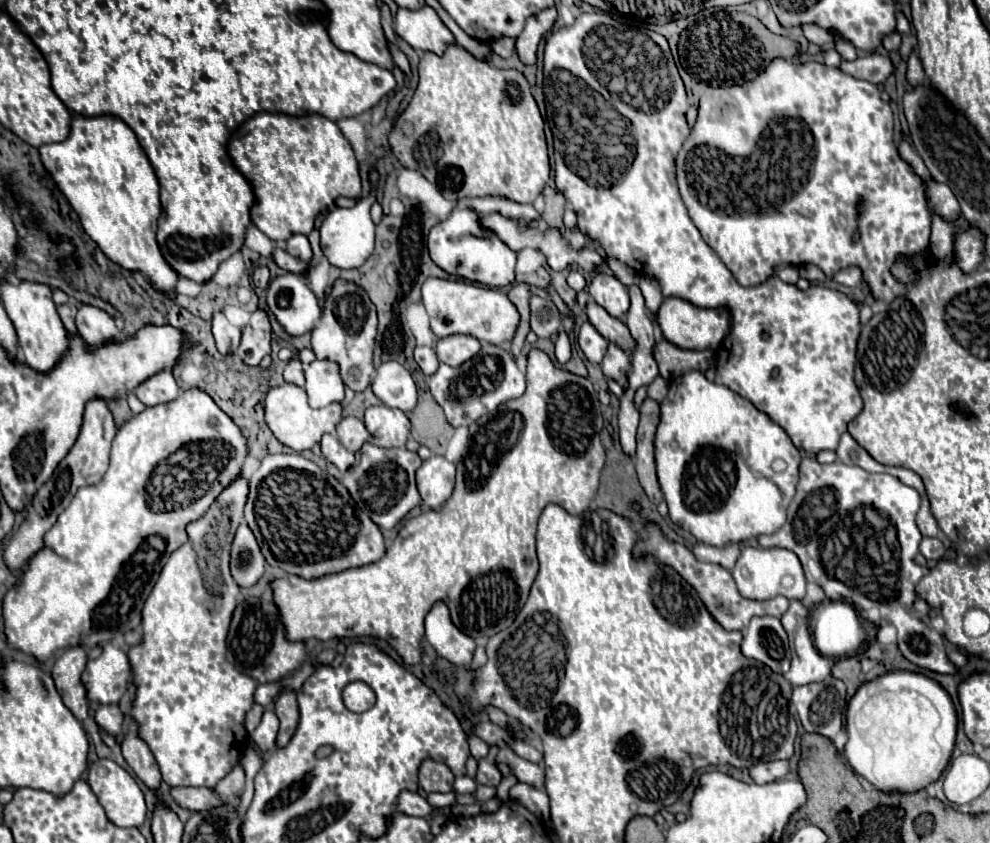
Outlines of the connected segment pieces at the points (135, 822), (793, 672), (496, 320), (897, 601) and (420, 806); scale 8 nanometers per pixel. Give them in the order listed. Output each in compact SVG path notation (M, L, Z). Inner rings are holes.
M97 760L89 766L89 776L87 782L91 784L91 790L97 794L101 806L107 812L107 818L117 824L117 826L141 826L147 818L147 804L145 804L145 796L137 784L137 780L119 764L115 764L113 760Z
M793 600L789 610L781 618L791 650L791 665L785 678L793 688L809 682L823 682L827 676L831 676L829 660L819 654L809 636L807 614L809 608L803 602Z
M427 278L423 284L423 304L431 316L431 330L437 340L451 334L469 334L481 342L487 340L491 344L505 344L513 338L519 324L519 312L505 292L469 282Z
M803 458L799 464L797 494L789 504L787 522L775 534L759 536L757 540L763 548L777 546L795 552L801 560L807 582L821 586L827 598L849 602L865 620L877 626L893 624L897 628L899 648L909 662L937 674L955 674L957 668L947 656L941 634L909 616L909 608L915 600L915 584L927 574L927 568L913 562L921 542L921 532L915 524L919 504L919 492L905 486L891 474L871 474L859 466L847 466L839 460L833 464L819 464L815 458Z
M403 790L399 794L399 798L397 798L397 810L403 812L403 814L421 816L421 818L429 818L429 814L431 814L429 802L421 794L409 792L409 790Z

